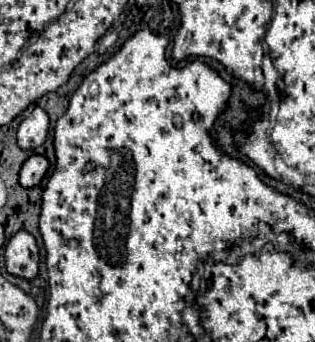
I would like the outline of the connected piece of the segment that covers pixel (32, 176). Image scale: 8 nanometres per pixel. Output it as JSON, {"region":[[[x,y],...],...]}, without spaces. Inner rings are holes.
{"region":[[[32,155],[24,165],[22,165],[22,171],[20,171],[20,185],[22,187],[36,187],[44,173],[48,171],[50,167],[50,161],[44,157],[44,155]]]}

